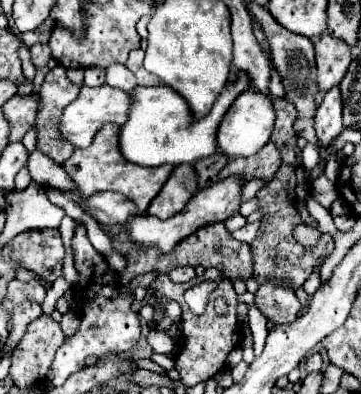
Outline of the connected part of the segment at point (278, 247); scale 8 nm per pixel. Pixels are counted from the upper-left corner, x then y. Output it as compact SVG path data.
M266 93L266 95L270 95L274 111L276 111L274 131L270 135L270 141L278 147L280 157L282 157L282 165L276 171L274 179L268 185L264 185L256 195L258 209L262 211L262 219L260 219L260 231L250 245L252 257L254 257L252 275L258 283L262 283L266 275L274 277L274 279L286 279L286 281L290 281L290 285L294 289L298 289L312 273L316 261L322 257L328 257L332 253L334 239L332 239L332 235L322 235L314 247L302 247L292 237L292 229L298 223L316 225L316 221L306 211L306 199L310 197L310 185L306 181L306 171L302 165L302 151L296 145L296 131L294 131L296 107L286 99L276 99L272 93Z

